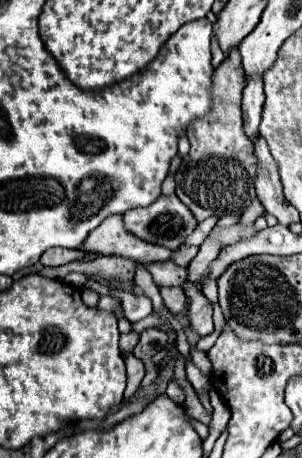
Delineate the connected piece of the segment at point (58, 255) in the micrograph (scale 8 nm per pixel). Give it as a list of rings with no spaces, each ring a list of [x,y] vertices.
[[[52,248],[46,250],[40,258],[42,266],[62,266],[72,261],[80,261],[84,257],[82,250],[64,250],[64,248]]]

